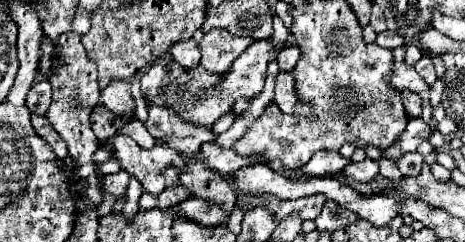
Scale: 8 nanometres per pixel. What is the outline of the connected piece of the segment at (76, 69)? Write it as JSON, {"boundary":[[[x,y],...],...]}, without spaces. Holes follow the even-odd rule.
{"boundary":[[[66,32],[58,38],[56,42],[56,54],[60,58],[56,72],[50,76],[50,84],[52,84],[52,104],[46,112],[46,118],[50,120],[50,124],[54,126],[54,130],[66,140],[68,144],[68,154],[80,164],[80,176],[88,180],[86,186],[86,194],[88,194],[88,206],[96,206],[102,198],[100,198],[100,188],[98,188],[98,180],[94,174],[94,164],[92,164],[92,154],[100,148],[98,146],[98,138],[94,136],[92,128],[90,128],[90,116],[88,116],[88,108],[94,104],[100,104],[100,88],[98,88],[98,70],[94,60],[90,60],[84,52],[84,46],[80,42],[80,36],[76,32]],[[74,98],[82,100],[82,108],[72,106]]]}

